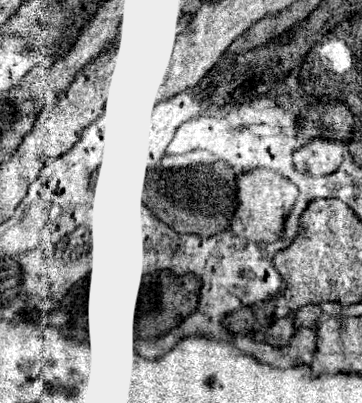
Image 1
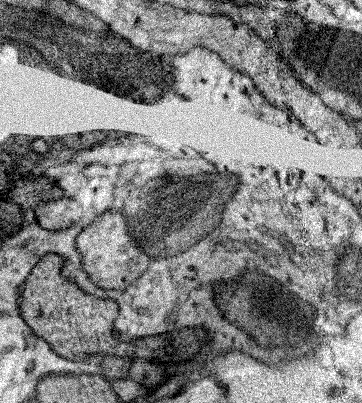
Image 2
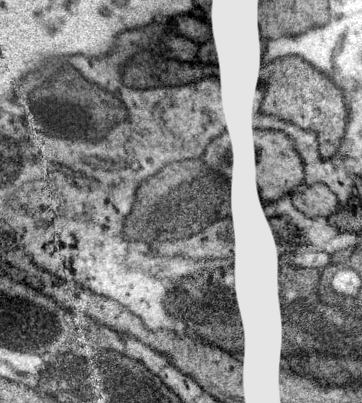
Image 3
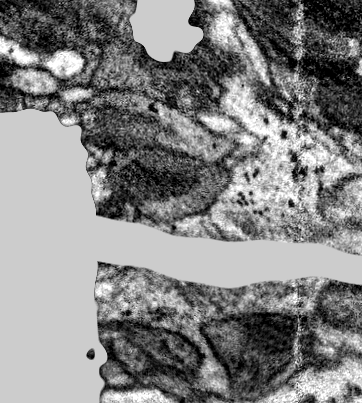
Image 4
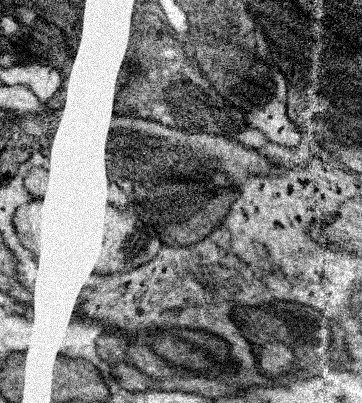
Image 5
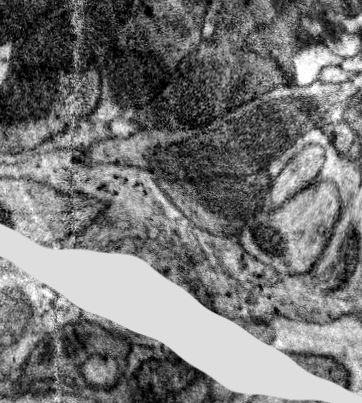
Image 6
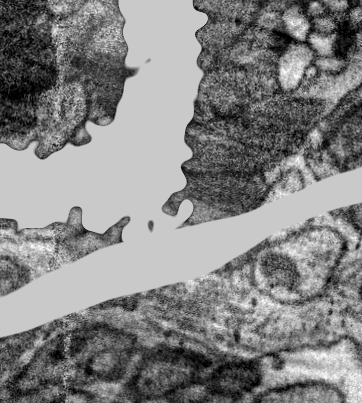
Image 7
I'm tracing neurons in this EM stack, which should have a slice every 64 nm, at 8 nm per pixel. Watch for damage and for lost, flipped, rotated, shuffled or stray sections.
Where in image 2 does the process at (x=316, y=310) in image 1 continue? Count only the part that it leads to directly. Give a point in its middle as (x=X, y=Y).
(x=115, y=368)

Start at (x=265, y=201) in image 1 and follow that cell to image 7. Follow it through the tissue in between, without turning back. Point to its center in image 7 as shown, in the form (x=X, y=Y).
(x=297, y=270)

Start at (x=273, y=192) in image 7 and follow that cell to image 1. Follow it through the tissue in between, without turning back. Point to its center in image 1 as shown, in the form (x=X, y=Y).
(x=323, y=156)

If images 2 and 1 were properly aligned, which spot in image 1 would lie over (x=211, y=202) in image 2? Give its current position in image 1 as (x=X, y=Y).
(x=170, y=203)

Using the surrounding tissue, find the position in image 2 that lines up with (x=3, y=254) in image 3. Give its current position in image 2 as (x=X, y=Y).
(x=345, y=140)

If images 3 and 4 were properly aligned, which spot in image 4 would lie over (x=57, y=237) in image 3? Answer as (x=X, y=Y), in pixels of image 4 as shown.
(x=297, y=181)

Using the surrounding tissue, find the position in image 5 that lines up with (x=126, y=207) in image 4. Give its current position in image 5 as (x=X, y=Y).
(x=156, y=234)

